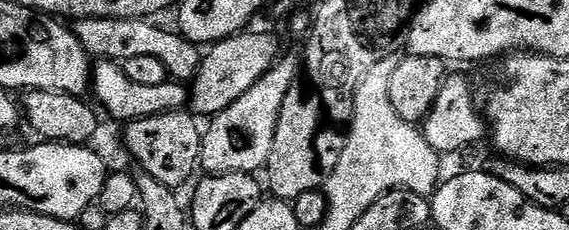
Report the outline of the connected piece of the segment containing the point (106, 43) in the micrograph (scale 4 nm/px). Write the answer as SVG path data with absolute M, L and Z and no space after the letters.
M93 17L80 19L73 27L75 36L87 50L92 60L113 59L122 61L129 57L157 57L165 65L168 76L175 81L191 81L199 71L201 51L196 44L190 43L178 30L166 31L155 21L141 19L114 19L113 17Z

